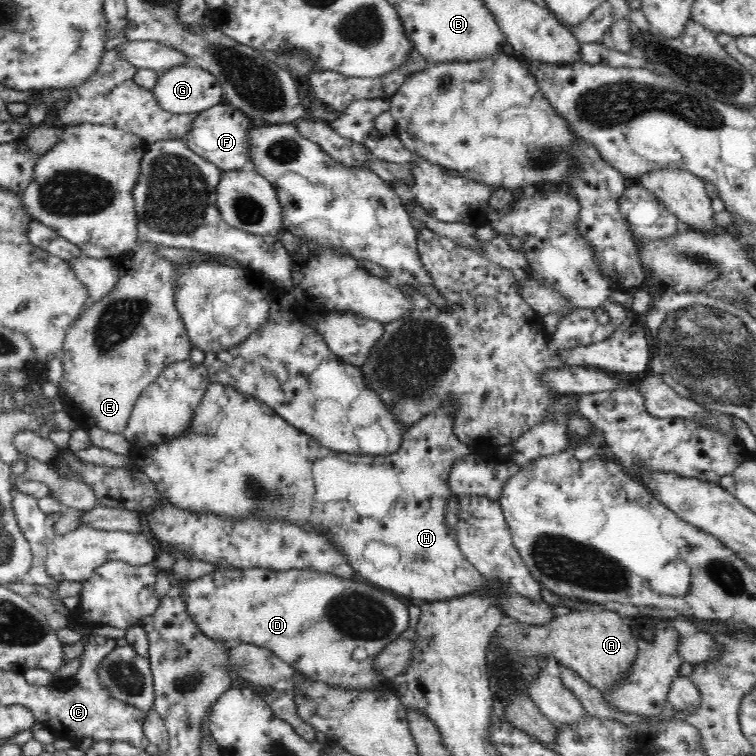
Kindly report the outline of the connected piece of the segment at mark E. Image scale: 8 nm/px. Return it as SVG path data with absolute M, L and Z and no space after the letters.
M142 242L138 252L121 258L116 288L98 303L85 308L66 331L62 346L64 374L59 388L70 398L70 406L74 404L77 410L84 412L86 429L98 427L110 433L123 434L143 390L160 376L167 365L188 359L194 347L174 301L178 265L154 253L161 247L160 244Z

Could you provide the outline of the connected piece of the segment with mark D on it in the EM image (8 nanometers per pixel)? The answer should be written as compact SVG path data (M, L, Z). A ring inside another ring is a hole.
M234 568L234 569L216 569L213 572L187 581L181 588L182 598L185 600L187 612L192 620L198 625L198 628L206 637L214 641L230 642L235 644L254 644L255 646L264 646L274 655L279 656L287 664L290 664L299 677L312 680L314 682L326 682L334 687L346 687L346 689L378 689L380 683L385 683L384 677L374 672L374 660L376 655L380 654L390 642L394 642L396 637L401 636L408 628L408 609L398 598L391 596L390 593L384 594L382 589L377 586L368 586L362 582L352 582L356 579L342 578L328 572L320 572L310 569L290 569L286 571L275 571L268 568Z

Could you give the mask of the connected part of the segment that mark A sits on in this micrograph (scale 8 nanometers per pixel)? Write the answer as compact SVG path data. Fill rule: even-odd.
M578 599L578 602L582 602L582 605L570 608L568 614L554 615L552 620L544 624L527 624L504 617L492 640L498 640L506 650L514 650L529 658L546 659L552 656L559 664L600 689L602 694L607 694L616 683L626 682L628 672L638 656L638 646L627 618L599 604L588 605L584 599Z

